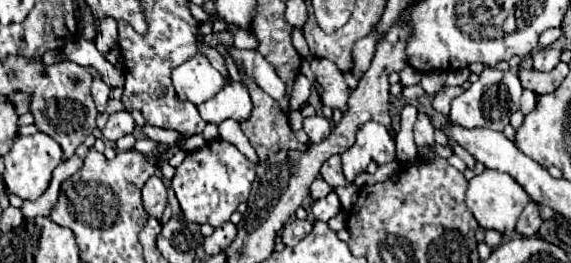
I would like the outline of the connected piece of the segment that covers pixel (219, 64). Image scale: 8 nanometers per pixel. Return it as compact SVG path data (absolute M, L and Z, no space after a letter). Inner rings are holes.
M198 38L198 48L210 58L210 64L224 76L224 80L230 80L230 74L228 74L228 68L226 68L226 62L224 62L222 54L220 54L216 48L206 48L206 46L202 46L202 38Z

